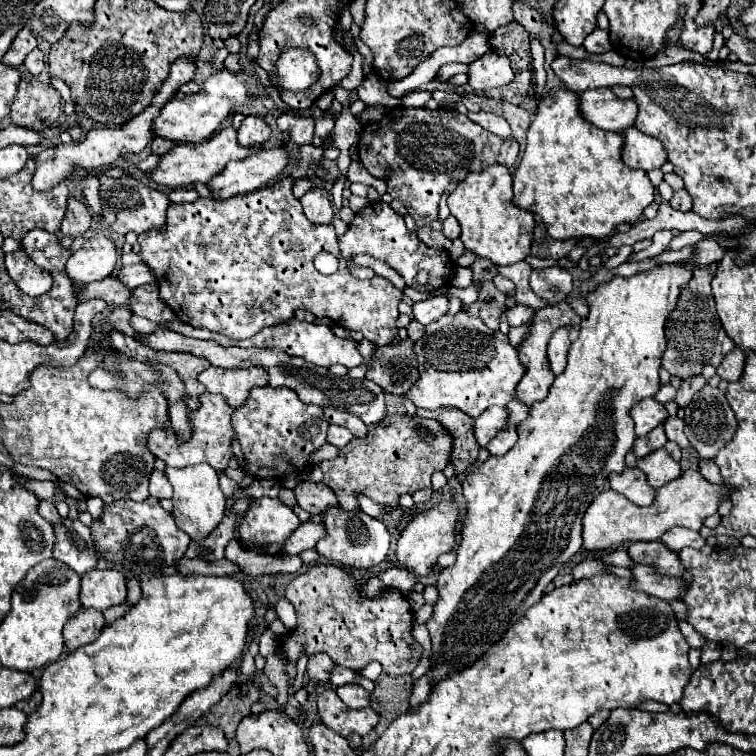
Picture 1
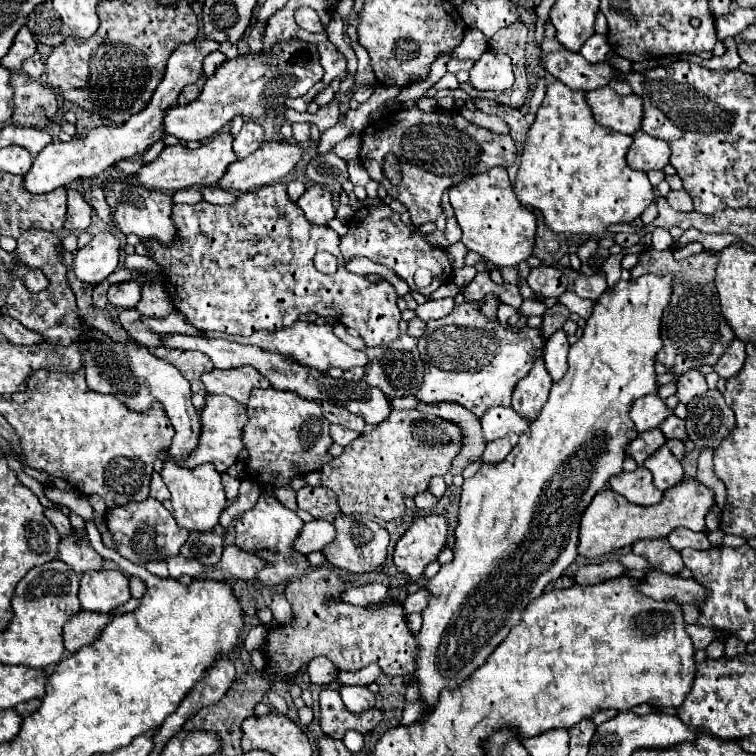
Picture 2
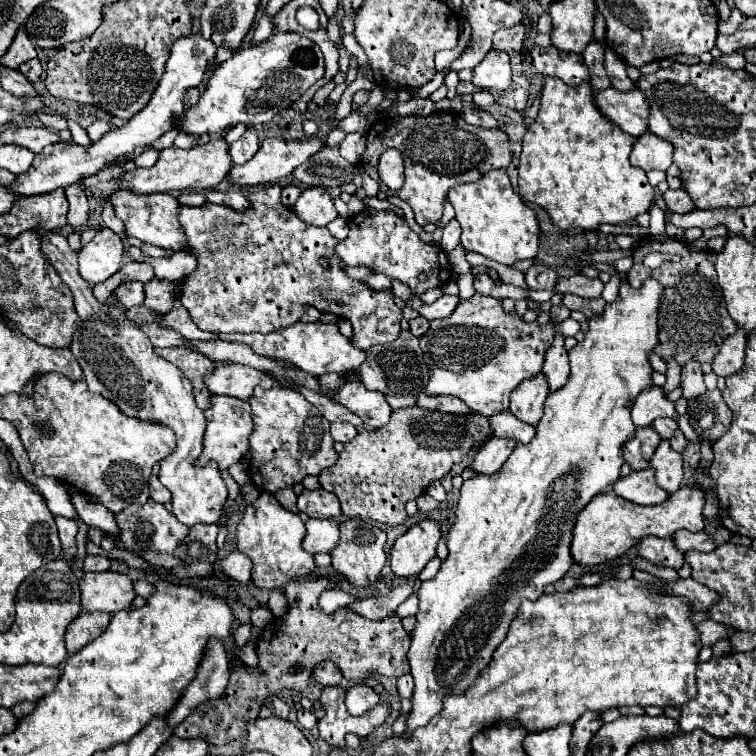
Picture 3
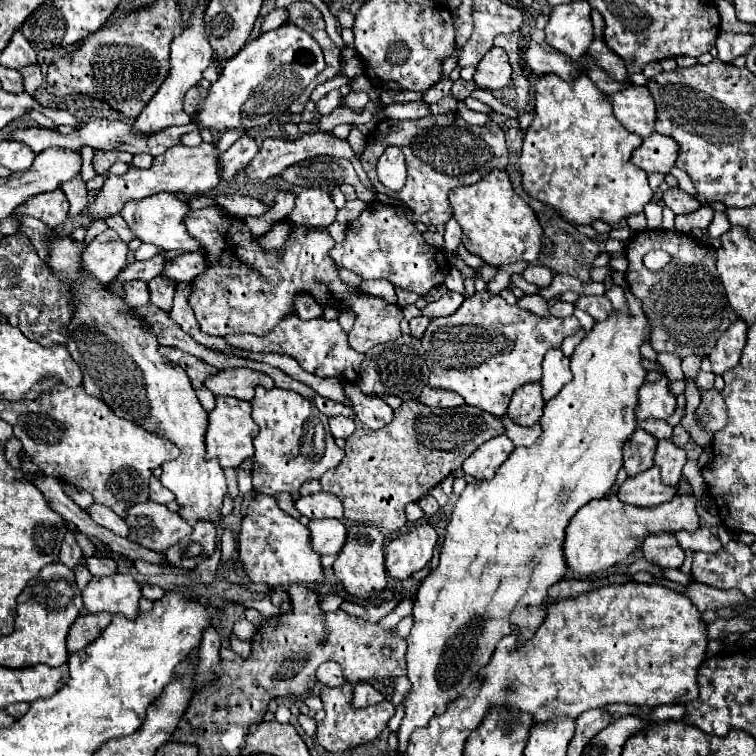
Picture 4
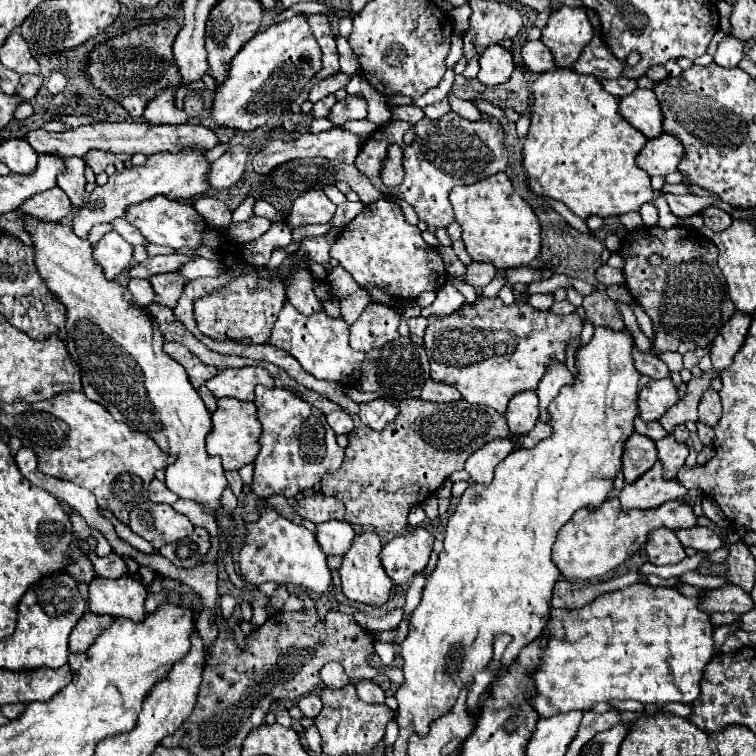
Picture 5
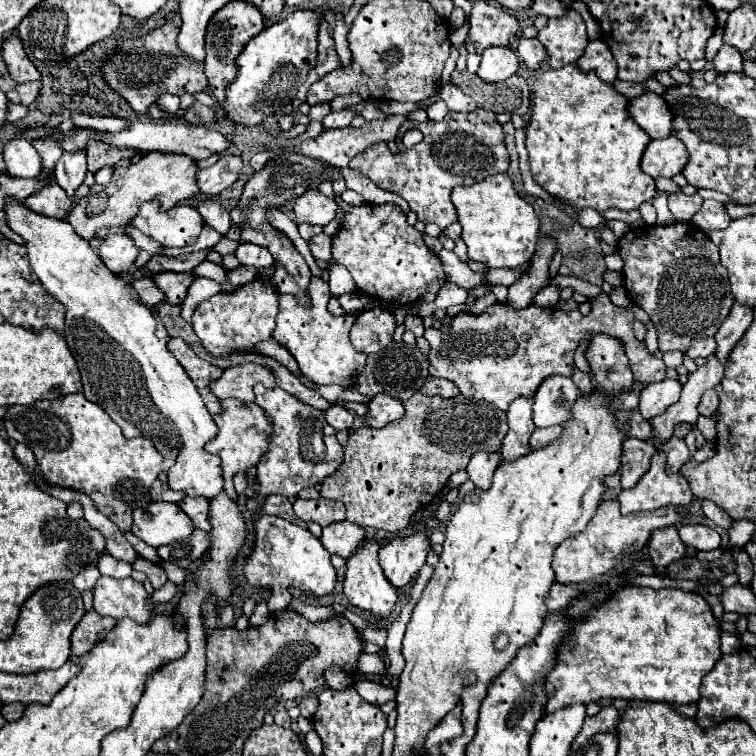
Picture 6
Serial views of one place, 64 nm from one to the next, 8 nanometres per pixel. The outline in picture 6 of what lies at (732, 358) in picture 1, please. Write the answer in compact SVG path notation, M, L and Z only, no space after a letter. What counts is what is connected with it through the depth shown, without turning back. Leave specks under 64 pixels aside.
M734 302L728 318L722 322L718 334L714 336L716 338L716 344L718 344L714 356L722 364L728 362L728 356L730 356L732 348L738 344L738 340L744 336L744 332L748 330L750 324L752 324L752 308Z

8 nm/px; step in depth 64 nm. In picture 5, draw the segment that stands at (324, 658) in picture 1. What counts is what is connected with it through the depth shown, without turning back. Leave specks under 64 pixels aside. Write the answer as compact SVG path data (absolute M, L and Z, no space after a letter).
M328 662L322 670L320 670L320 678L328 688L342 688L346 686L350 680L344 674L344 668L340 668L340 664L336 662Z

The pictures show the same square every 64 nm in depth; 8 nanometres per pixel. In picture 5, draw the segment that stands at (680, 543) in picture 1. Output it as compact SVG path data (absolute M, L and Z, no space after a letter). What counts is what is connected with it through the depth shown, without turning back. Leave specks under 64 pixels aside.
M694 526L690 530L678 530L676 536L680 538L684 548L694 548L696 552L714 552L724 546L722 538L706 526Z

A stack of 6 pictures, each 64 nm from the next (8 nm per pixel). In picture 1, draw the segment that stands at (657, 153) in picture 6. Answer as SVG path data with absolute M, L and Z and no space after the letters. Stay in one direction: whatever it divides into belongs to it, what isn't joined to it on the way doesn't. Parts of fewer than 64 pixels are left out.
M634 126L626 128L622 136L624 136L622 160L626 166L652 170L652 168L660 168L666 162L666 152L656 138L642 134Z

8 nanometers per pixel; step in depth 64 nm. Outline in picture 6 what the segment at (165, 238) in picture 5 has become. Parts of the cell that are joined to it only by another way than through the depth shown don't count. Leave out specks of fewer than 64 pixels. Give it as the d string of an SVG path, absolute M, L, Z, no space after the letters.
M148 202L142 204L138 214L130 220L132 226L142 230L152 240L160 242L162 246L192 246L198 240L198 234L204 226L200 212L192 206L178 204L164 212L160 204Z

